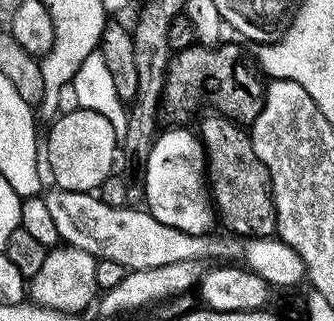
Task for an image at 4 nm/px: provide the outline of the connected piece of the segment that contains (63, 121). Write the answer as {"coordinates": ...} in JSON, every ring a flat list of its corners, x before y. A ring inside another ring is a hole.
{"coordinates":[[74,108,73,111,61,116,53,125,53,127,49,131,49,135,47,137,47,159,45,155,45,161,49,163,49,167,51,169,51,173,53,175,53,179,56,183,56,188,58,190,63,191,71,191,71,192,94,192,101,186,103,180,105,180,109,174,114,172,115,167,113,167,113,161,116,157,117,159,117,148,119,145,119,136,115,133,114,129,111,126,111,123,107,121,105,117,100,116,99,113,95,113,94,110,83,110,81,108]]}

